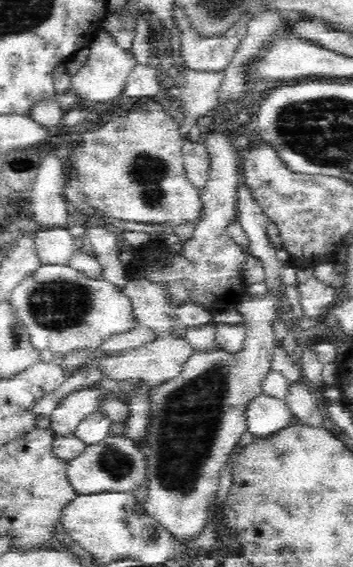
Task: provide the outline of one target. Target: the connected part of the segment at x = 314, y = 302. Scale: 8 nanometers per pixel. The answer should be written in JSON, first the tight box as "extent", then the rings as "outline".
{"extent":[297,268,336,317],"outline":[[[297,268],[297,287],[300,291],[302,313],[306,317],[323,317],[336,303],[336,288],[315,277],[311,269]]]}

